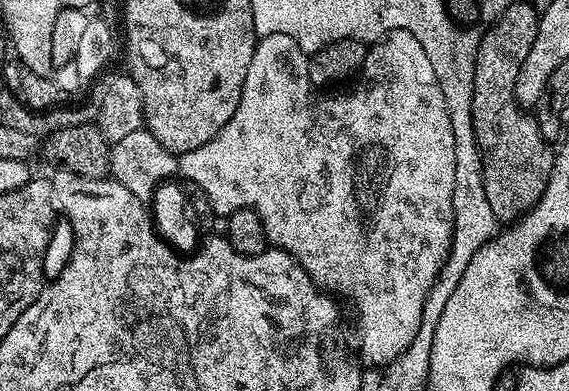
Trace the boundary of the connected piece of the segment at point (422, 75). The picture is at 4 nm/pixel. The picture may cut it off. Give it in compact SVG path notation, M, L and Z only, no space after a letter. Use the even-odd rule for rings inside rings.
M390 30L368 49L363 69L354 83L355 90L348 94L331 94L335 92L316 88L309 80L308 57L297 40L293 40L293 36L270 34L259 38L253 60L249 60L249 72L245 72L245 88L241 88L241 104L237 104L237 112L233 112L229 124L225 124L225 128L221 128L221 132L217 132L209 144L201 144L201 148L193 148L193 152L178 155L177 170L188 178L191 186L205 192L216 215L232 214L242 206L255 210L257 216L261 216L261 224L265 224L268 243L274 249L293 256L293 260L301 264L301 268L320 290L355 302L355 314L359 317L355 322L355 334L359 337L358 361L367 368L386 368L393 360L397 360L397 356L401 356L401 352L405 352L405 348L409 348L413 336L417 336L417 328L421 328L423 323L425 300L439 277L451 247L455 175L451 114L445 108L445 92L441 92L437 72L433 72L433 64L429 64L429 56L425 56L425 48L421 48L421 40L417 40L417 36L408 30Z

